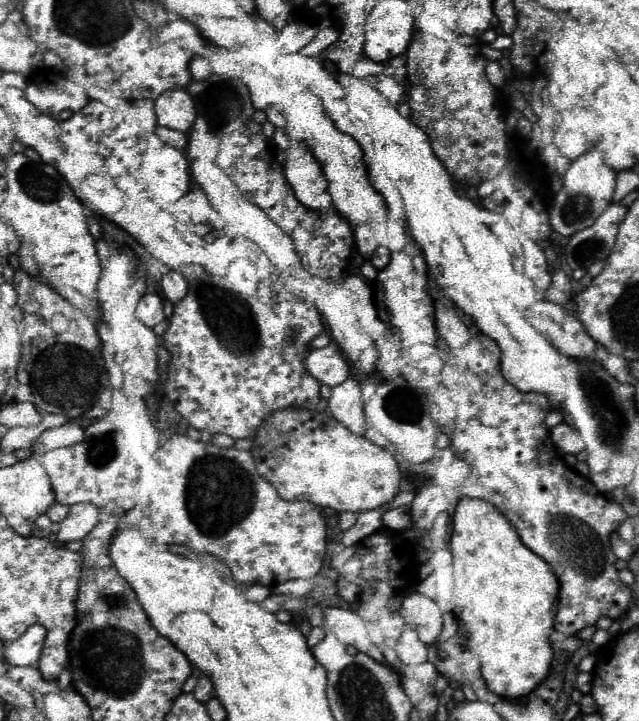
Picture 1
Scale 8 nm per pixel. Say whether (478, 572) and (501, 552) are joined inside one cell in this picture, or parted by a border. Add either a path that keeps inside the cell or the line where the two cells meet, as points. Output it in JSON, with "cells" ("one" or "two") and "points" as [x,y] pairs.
{"cells":"one","points":[[489,550]]}

